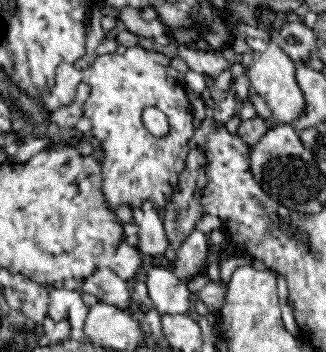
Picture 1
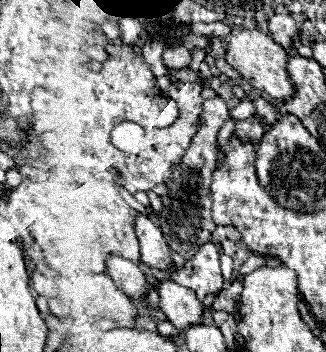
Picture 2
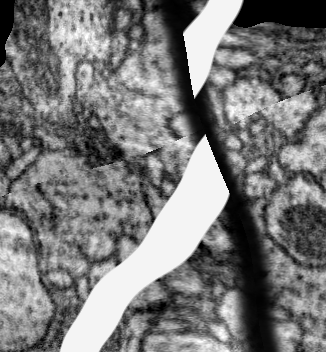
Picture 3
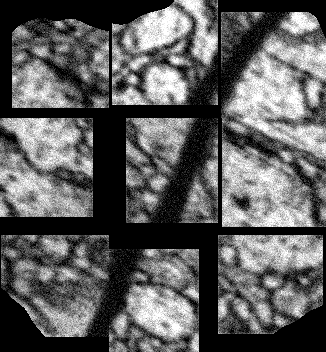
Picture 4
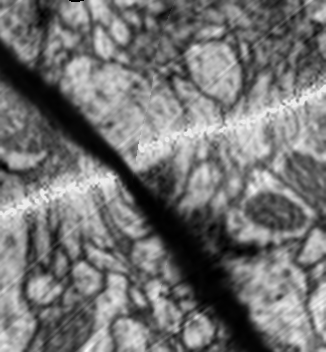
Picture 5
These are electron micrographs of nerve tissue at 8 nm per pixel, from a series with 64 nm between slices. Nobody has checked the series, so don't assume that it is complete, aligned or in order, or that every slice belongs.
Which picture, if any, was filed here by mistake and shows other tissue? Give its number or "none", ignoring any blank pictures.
none

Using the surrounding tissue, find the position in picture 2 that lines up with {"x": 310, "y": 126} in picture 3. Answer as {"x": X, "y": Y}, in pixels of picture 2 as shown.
{"x": 287, "y": 78}

